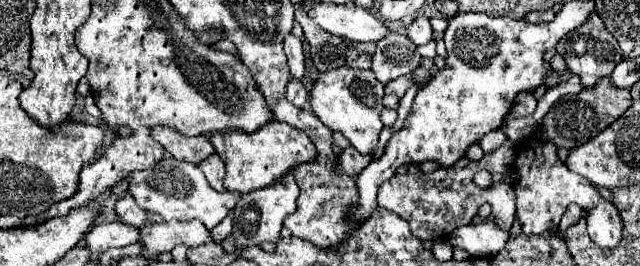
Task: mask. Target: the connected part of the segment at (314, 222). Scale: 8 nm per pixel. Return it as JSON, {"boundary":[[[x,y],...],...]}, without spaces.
{"boundary":[[[285,97],[279,99],[273,105],[273,113],[275,119],[287,125],[293,125],[301,131],[305,131],[309,135],[309,139],[315,143],[317,147],[317,159],[311,163],[305,163],[305,167],[297,167],[295,173],[295,181],[301,189],[301,195],[297,199],[297,211],[293,215],[289,215],[285,219],[285,227],[299,239],[311,241],[317,247],[331,247],[341,243],[347,235],[349,235],[349,223],[347,223],[347,211],[351,207],[357,205],[357,187],[355,187],[355,179],[349,175],[341,175],[335,173],[337,167],[337,155],[333,153],[331,145],[331,131],[327,131],[327,127],[323,127],[323,123],[319,123],[319,119],[315,119],[315,115],[311,115],[311,111],[299,109],[295,105],[291,105]]]}

